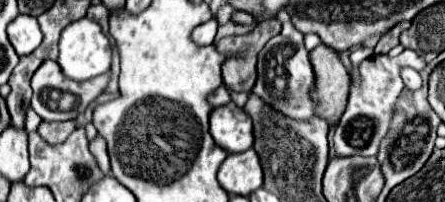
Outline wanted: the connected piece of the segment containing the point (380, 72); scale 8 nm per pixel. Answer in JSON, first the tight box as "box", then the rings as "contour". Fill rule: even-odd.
{"box":[334,49,426,155],"contour":[[[404,49],[396,57],[374,55],[356,67],[360,75],[360,83],[350,85],[348,107],[340,123],[336,125],[336,131],[334,131],[336,155],[376,155],[378,153],[380,141],[386,137],[390,129],[394,103],[404,89],[404,81],[400,77],[402,67],[412,67],[416,71],[422,71],[426,67],[426,61],[416,59],[416,53],[413,50]]]}

